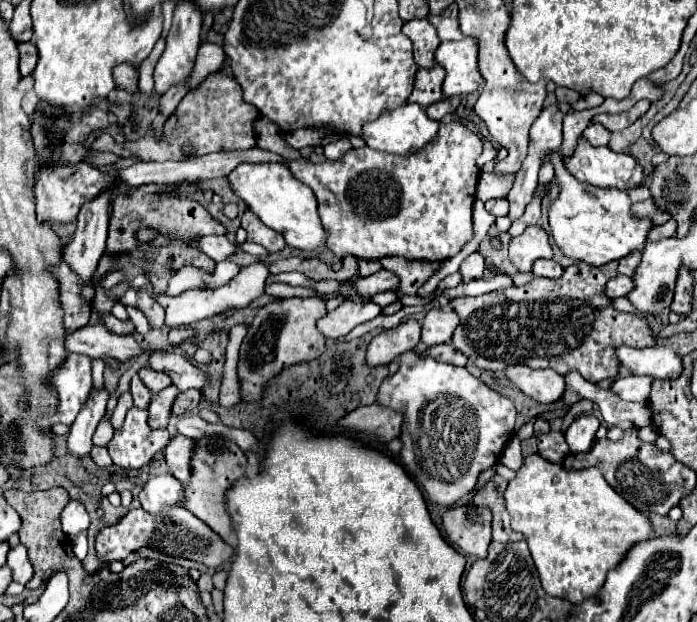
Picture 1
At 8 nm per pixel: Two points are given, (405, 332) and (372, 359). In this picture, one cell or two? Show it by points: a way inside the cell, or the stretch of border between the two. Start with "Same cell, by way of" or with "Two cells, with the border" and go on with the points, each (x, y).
Same cell, by way of (393, 349)

